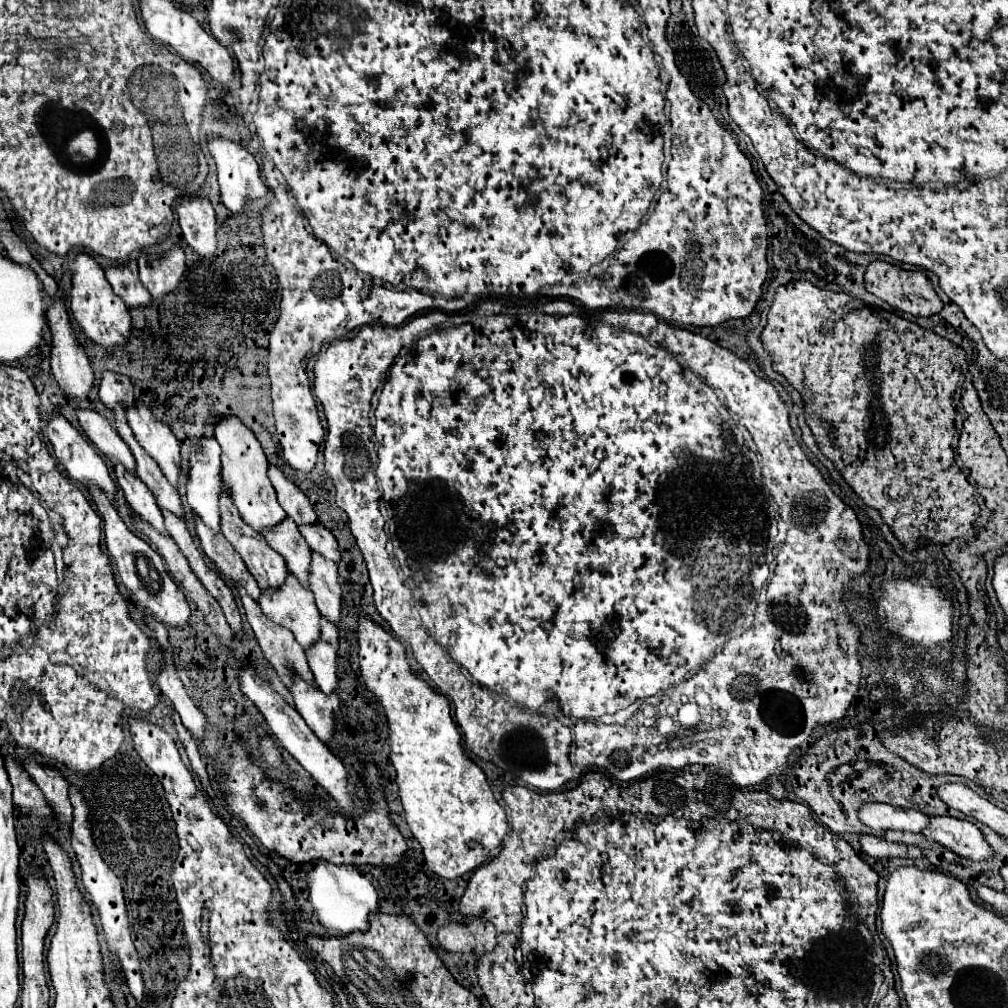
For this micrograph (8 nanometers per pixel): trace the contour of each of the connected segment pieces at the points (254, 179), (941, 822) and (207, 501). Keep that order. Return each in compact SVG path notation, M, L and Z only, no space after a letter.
M210 137L210 145L208 145L216 167L218 167L218 183L220 183L220 199L226 205L226 209L238 213L246 207L248 201L256 201L260 197L268 197L268 187L262 183L260 179L260 169L250 169L250 163L258 165L254 161L254 157L242 147L236 145L232 141L220 139L220 137Z
M930 817L930 825L922 833L926 839L970 861L990 861L994 857L994 849L988 845L982 831L966 819Z
M200 439L190 449L188 505L210 527L220 533L220 493L222 493L222 461L220 445L214 439Z

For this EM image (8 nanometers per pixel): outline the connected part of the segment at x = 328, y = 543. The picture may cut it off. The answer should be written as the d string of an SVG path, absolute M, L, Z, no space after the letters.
M302 525L298 527L302 537L306 539L306 543L310 545L312 551L318 551L318 555L322 555L324 559L330 559L334 563L340 563L340 549L338 549L338 541L336 537L324 529L322 525Z

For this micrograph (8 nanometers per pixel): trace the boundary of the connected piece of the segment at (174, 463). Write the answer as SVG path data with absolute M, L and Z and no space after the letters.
M136 401L136 407L126 411L128 425L132 427L142 449L158 463L168 483L178 489L180 481L180 443L174 433L156 421L156 417Z

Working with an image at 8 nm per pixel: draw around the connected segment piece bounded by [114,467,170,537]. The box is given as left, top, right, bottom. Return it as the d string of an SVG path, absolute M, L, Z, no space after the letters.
M116 467L114 471L116 471L118 485L120 485L120 489L124 491L124 497L126 497L126 501L128 501L130 509L132 509L138 517L142 517L146 523L150 523L158 533L170 537L168 531L166 531L166 527L164 527L162 511L160 511L158 505L154 503L154 497L152 497L152 493L148 491L148 487L146 487L140 479L128 475L128 473L124 471L124 467Z

